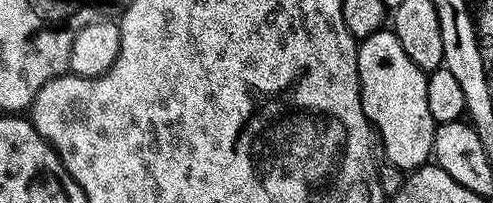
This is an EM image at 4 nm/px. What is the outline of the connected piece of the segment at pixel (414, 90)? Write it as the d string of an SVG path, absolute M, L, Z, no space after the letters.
M392 30L376 31L371 37L360 40L357 48L357 82L361 89L361 104L366 120L372 130L381 134L381 147L392 166L402 172L412 173L419 167L426 166L433 154L433 133L435 124L431 117L431 109L427 109L427 75L403 53L403 45L399 45Z

